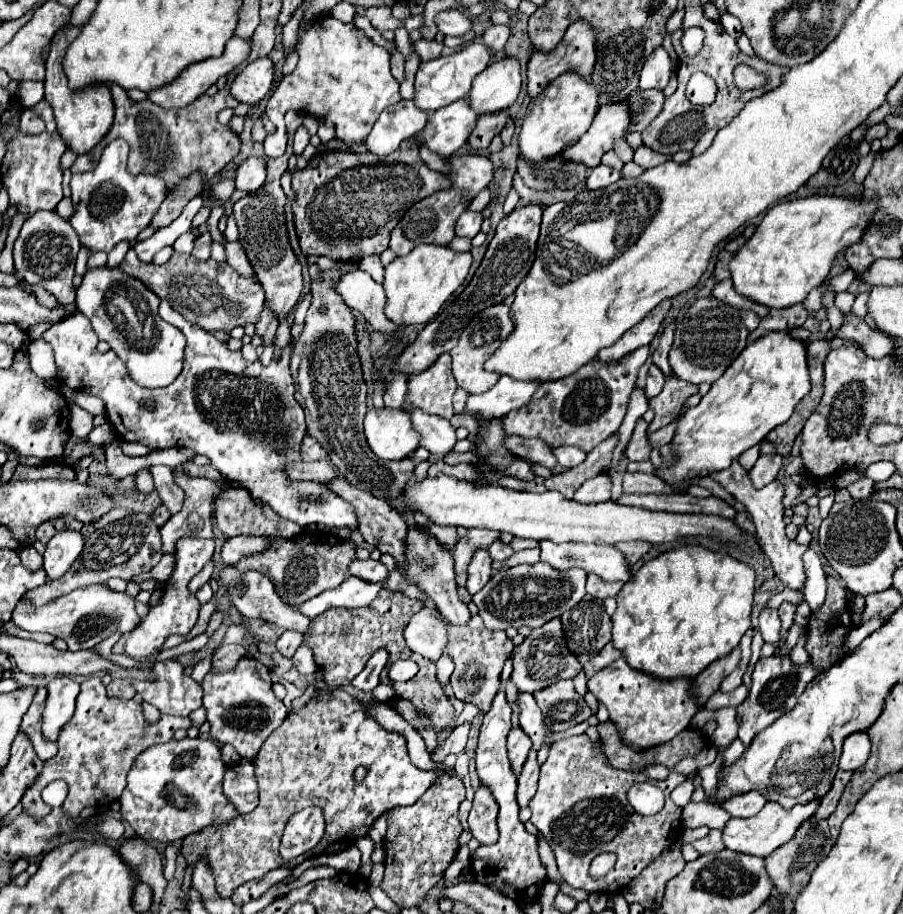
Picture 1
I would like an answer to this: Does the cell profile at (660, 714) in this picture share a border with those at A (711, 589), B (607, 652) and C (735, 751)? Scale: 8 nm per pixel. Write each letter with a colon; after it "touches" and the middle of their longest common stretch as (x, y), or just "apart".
A: touches (652, 675)
B: touches (604, 667)
C: apart

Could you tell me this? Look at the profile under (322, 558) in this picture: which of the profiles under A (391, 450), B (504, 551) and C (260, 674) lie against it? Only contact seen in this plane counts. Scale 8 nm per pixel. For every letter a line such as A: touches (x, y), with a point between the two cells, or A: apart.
A: apart
B: apart
C: apart

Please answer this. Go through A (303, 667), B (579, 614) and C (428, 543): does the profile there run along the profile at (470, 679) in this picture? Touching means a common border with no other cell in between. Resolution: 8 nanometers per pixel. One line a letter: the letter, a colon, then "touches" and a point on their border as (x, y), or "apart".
A: apart
B: apart
C: touches (460, 624)

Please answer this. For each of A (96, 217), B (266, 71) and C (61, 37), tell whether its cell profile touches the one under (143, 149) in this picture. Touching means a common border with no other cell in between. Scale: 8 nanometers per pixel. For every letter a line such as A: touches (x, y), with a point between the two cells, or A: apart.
A: touches (127, 163)
B: touches (232, 95)
C: touches (110, 125)

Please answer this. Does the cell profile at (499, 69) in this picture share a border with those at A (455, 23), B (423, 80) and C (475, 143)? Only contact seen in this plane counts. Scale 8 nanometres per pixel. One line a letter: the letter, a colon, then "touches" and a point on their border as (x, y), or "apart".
A: apart
B: touches (476, 77)
C: touches (493, 113)

